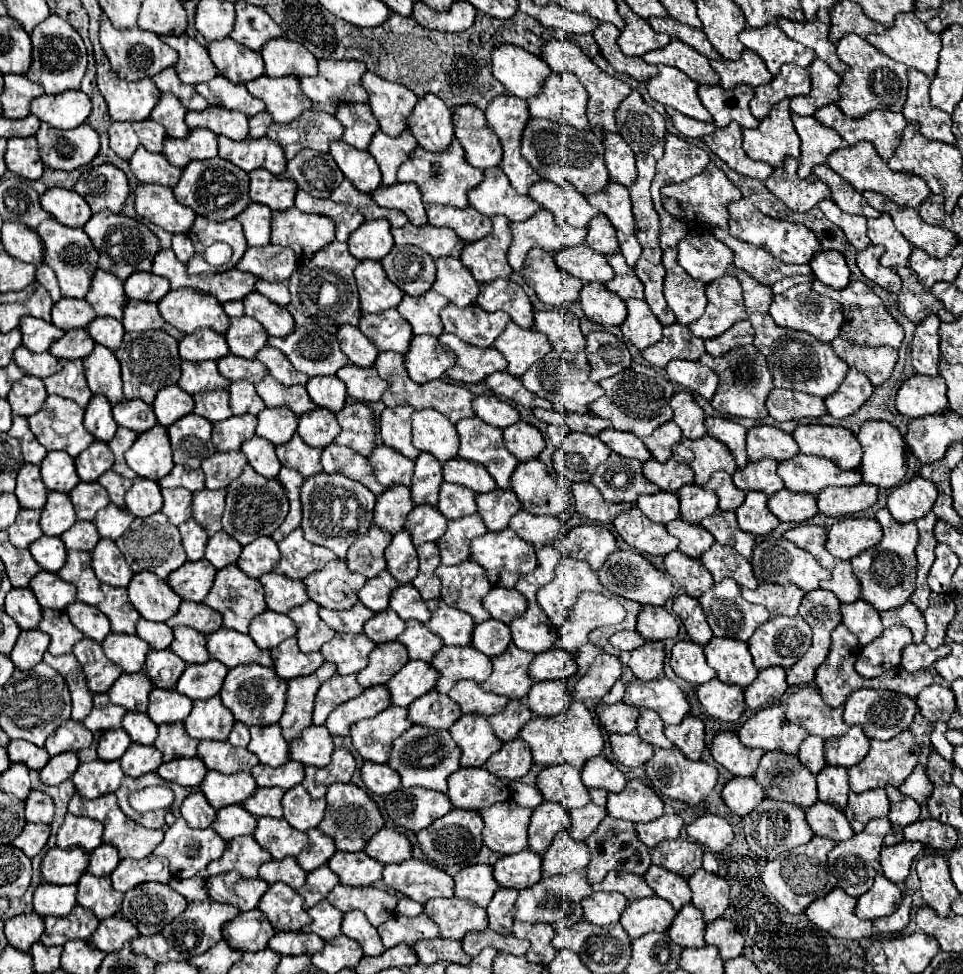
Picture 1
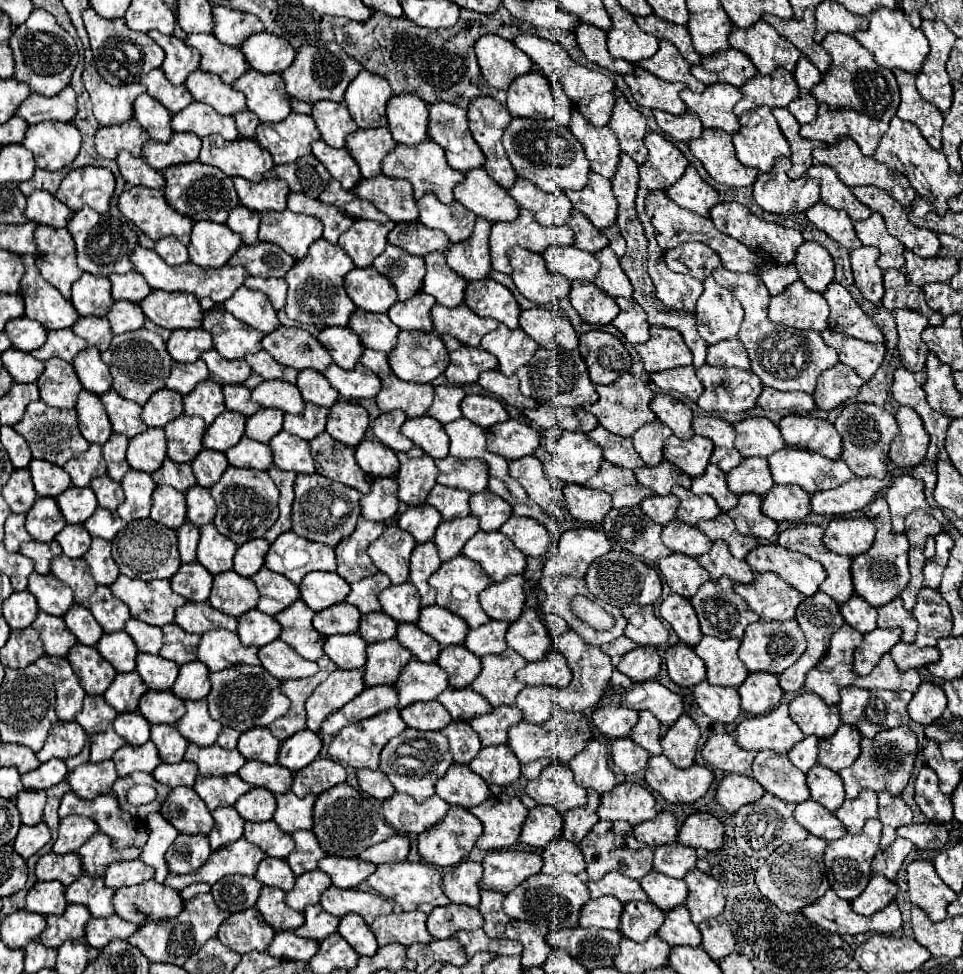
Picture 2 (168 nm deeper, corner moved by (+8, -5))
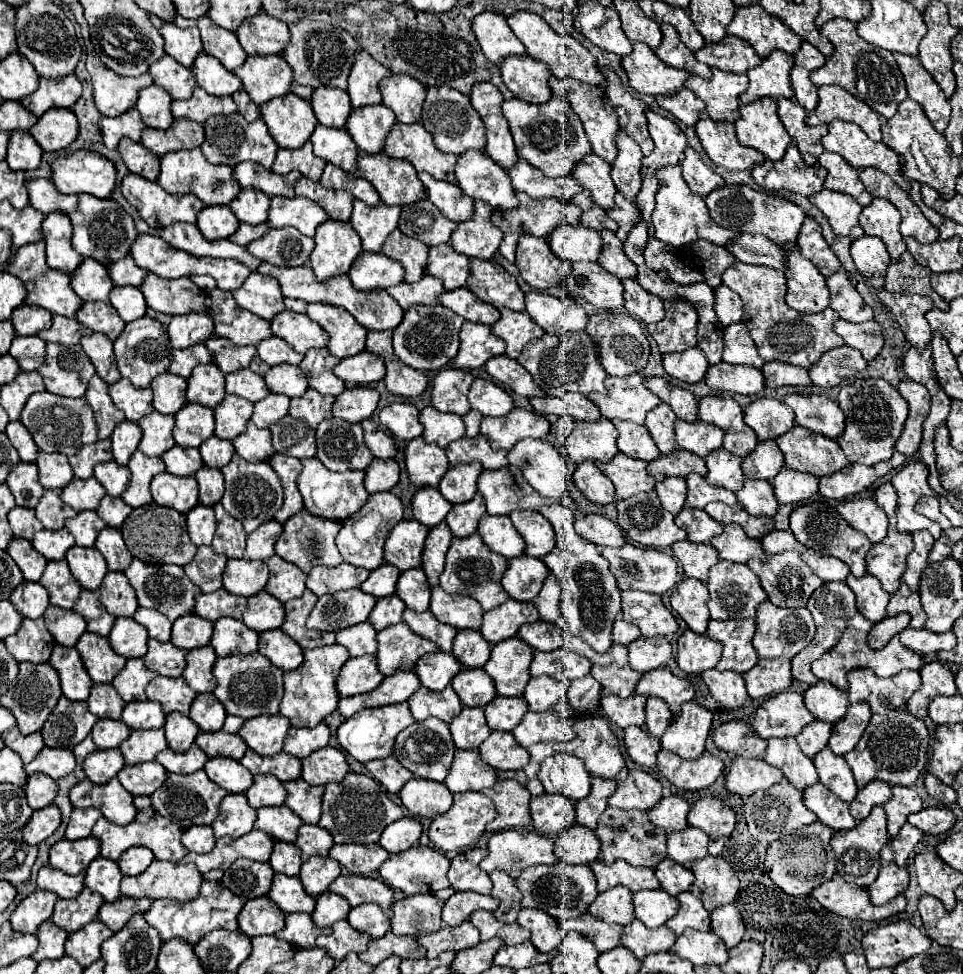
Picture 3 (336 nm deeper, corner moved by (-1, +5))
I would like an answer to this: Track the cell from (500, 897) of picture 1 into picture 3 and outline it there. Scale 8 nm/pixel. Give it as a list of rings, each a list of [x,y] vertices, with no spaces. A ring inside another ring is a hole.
[[[503,870],[491,872],[489,878],[493,882],[491,896],[499,898],[499,908],[495,910],[495,918],[505,924],[515,922],[521,910],[521,894],[519,888],[515,886],[515,880],[509,874],[503,874]]]

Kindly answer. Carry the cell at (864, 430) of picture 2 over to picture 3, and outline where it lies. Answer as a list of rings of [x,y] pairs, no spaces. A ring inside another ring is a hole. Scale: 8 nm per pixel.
[[[861,378],[843,386],[837,396],[837,402],[845,412],[845,430],[837,438],[837,442],[843,448],[847,460],[851,464],[857,462],[863,466],[889,460],[895,442],[901,436],[909,410],[897,388],[881,378]]]

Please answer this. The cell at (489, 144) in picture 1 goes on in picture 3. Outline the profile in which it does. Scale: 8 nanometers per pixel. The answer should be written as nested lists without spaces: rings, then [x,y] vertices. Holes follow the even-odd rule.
[[[431,86],[427,88],[427,98],[423,104],[423,114],[421,114],[421,124],[425,130],[433,136],[435,146],[441,152],[449,154],[463,154],[465,150],[483,150],[485,148],[485,126],[479,114],[473,110],[469,96],[457,92],[455,88],[449,86]]]

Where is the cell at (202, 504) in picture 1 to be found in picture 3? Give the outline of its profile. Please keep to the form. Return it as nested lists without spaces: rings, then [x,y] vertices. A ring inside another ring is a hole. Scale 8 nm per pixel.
[[[203,466],[195,472],[199,482],[199,502],[203,506],[215,506],[223,498],[223,474],[219,468]]]

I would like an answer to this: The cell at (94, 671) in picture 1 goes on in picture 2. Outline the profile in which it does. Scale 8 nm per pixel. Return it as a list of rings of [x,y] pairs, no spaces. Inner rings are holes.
[[[76,644],[68,652],[68,662],[90,696],[102,696],[116,676],[116,670],[98,654],[96,648]]]

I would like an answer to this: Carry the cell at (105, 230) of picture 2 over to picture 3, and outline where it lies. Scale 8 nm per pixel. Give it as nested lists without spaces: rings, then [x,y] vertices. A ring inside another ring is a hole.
[[[79,194],[77,210],[69,218],[73,222],[73,248],[81,256],[91,256],[101,264],[109,264],[127,256],[131,244],[137,238],[133,218],[113,198],[95,198],[91,194]]]

